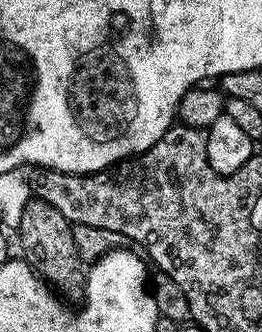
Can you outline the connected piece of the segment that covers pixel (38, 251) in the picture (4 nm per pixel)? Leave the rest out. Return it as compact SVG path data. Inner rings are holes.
M31 199L23 211L23 219L19 219L17 228L23 239L26 252L24 261L30 265L66 302L80 302L85 296L86 270L79 251L75 247L73 225L51 203ZM82 268L82 269L81 269Z

